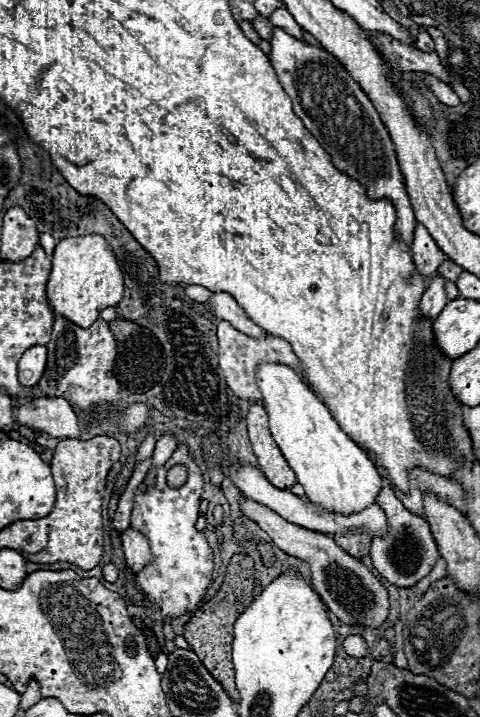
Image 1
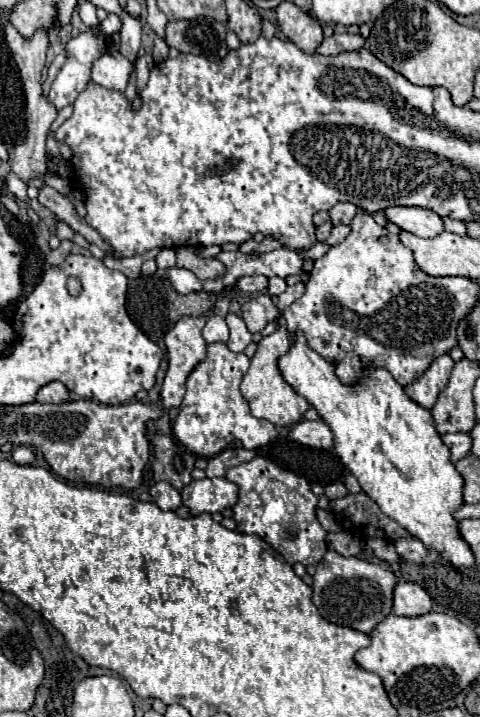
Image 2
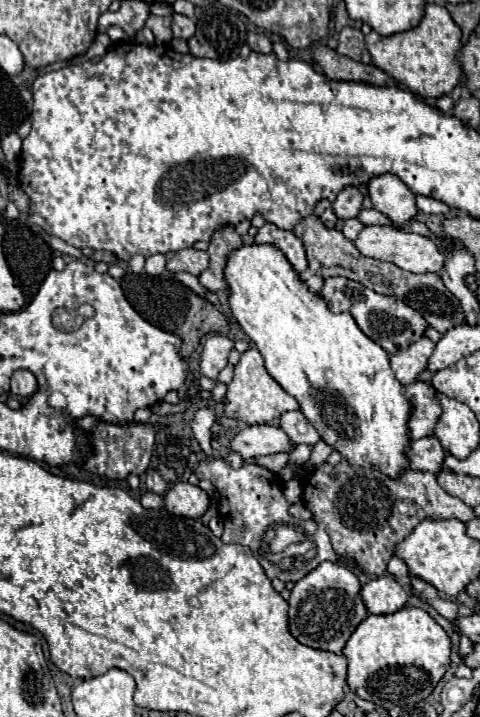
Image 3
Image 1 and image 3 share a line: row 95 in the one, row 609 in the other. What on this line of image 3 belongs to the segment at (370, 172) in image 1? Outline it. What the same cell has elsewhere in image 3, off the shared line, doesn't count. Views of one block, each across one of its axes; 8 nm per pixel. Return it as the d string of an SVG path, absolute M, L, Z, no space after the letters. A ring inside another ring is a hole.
M322 562L316 570L306 574L294 584L288 600L288 626L290 634L304 646L340 654L350 634L368 616L366 606L360 600L360 582L352 570L340 564ZM318 606L318 618L316 618Z

